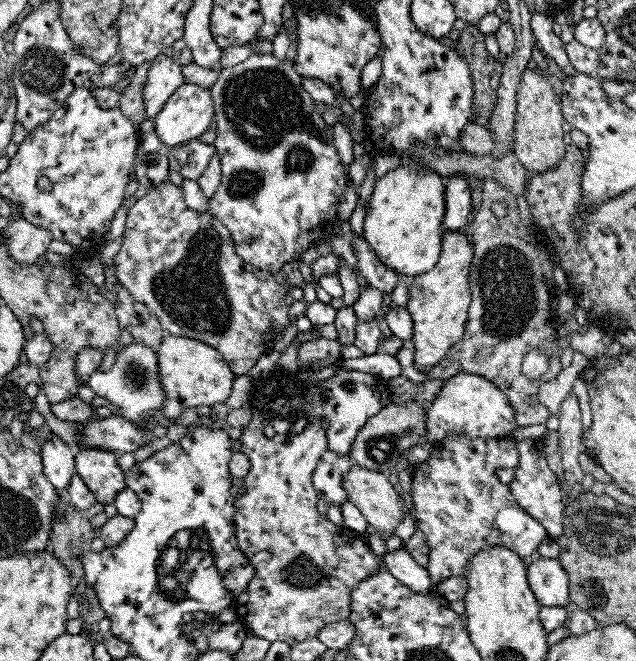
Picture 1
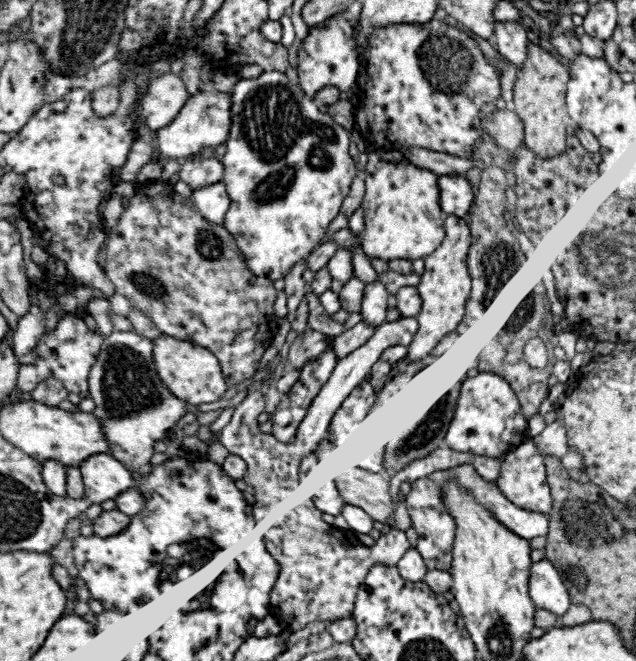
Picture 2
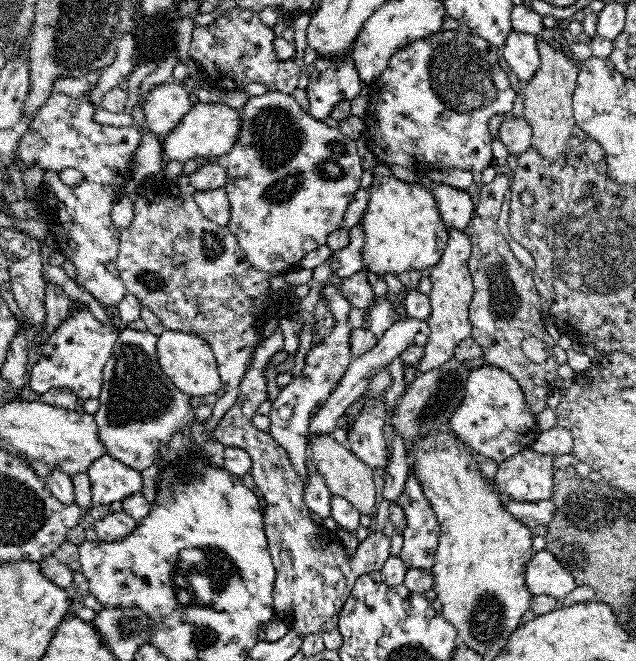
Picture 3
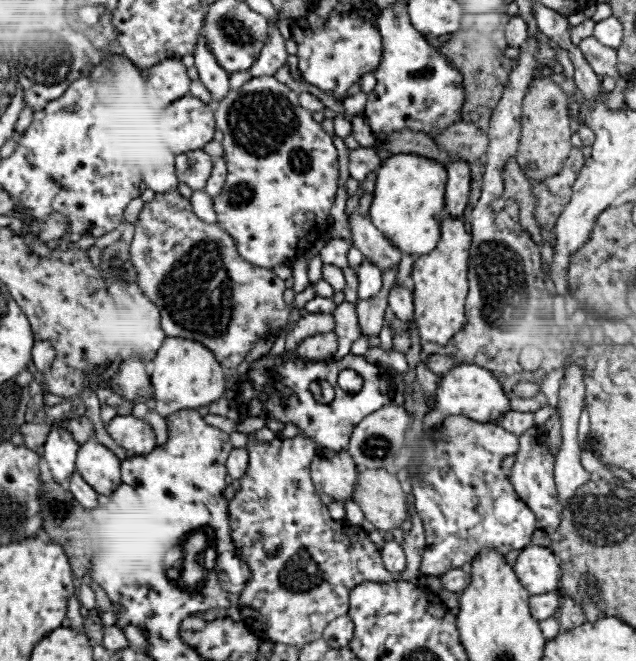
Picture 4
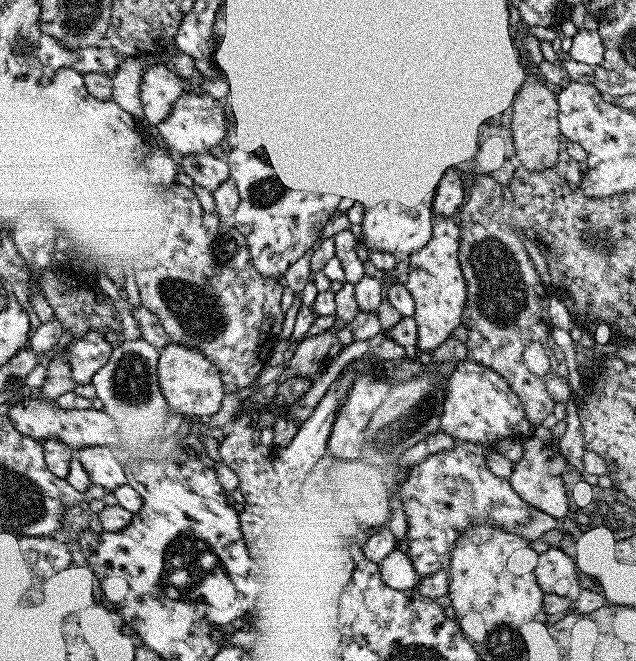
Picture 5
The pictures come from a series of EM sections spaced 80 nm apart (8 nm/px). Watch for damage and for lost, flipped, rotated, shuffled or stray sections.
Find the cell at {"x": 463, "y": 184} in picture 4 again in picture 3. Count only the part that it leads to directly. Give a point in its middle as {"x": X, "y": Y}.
{"x": 454, "y": 208}

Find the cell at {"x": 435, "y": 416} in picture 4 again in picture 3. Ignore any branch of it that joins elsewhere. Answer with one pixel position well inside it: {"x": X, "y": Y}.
{"x": 493, "y": 419}

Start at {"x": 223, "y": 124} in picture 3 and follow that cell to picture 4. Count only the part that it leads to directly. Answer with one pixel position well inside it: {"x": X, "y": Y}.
{"x": 186, "y": 126}

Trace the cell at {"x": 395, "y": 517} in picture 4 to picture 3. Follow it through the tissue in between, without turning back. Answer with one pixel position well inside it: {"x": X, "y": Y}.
{"x": 342, "y": 474}

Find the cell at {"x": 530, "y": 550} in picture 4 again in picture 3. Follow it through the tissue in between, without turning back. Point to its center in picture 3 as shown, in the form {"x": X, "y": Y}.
{"x": 544, "y": 576}

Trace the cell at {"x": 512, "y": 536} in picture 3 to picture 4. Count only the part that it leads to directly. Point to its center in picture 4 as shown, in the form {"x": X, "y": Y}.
{"x": 501, "y": 638}

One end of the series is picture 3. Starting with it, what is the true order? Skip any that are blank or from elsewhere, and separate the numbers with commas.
3, 2, 5, 1, 4

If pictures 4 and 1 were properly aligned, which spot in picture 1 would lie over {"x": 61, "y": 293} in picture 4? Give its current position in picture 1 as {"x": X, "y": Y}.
{"x": 52, "y": 296}

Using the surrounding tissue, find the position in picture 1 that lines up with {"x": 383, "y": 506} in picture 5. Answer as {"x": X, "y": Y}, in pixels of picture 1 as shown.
{"x": 390, "y": 509}

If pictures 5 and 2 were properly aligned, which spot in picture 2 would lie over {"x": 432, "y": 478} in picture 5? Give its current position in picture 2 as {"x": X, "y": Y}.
{"x": 436, "y": 487}

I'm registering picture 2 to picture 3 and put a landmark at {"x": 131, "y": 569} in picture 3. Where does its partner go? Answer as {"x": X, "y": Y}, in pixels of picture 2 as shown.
{"x": 125, "y": 565}

